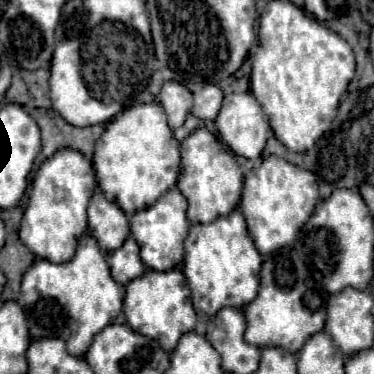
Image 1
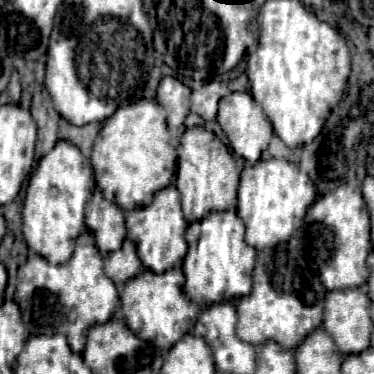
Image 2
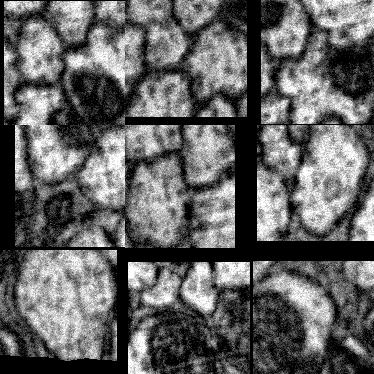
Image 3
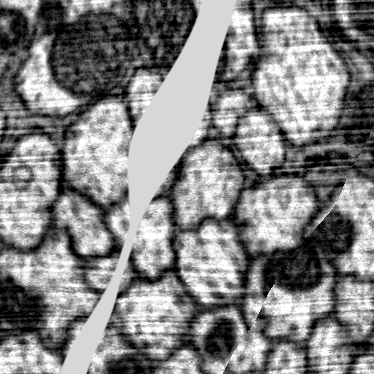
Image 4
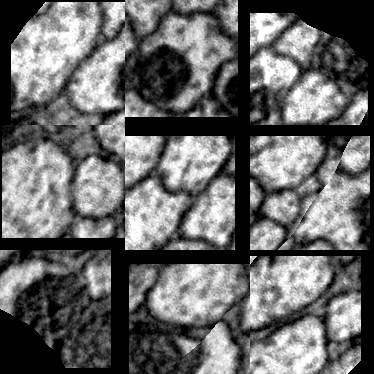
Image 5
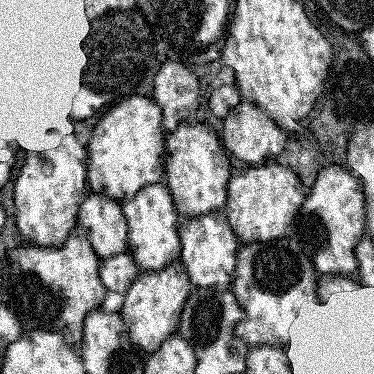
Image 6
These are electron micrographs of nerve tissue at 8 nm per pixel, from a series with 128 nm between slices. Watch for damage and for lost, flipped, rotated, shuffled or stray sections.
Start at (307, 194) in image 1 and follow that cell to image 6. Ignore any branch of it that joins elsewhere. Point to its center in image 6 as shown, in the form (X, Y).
(262, 204)

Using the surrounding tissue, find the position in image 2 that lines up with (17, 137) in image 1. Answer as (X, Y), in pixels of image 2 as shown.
(17, 137)

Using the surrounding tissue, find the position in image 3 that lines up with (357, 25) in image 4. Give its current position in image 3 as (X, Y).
(6, 344)

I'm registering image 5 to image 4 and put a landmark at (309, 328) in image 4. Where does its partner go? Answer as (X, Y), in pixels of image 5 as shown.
(198, 14)

